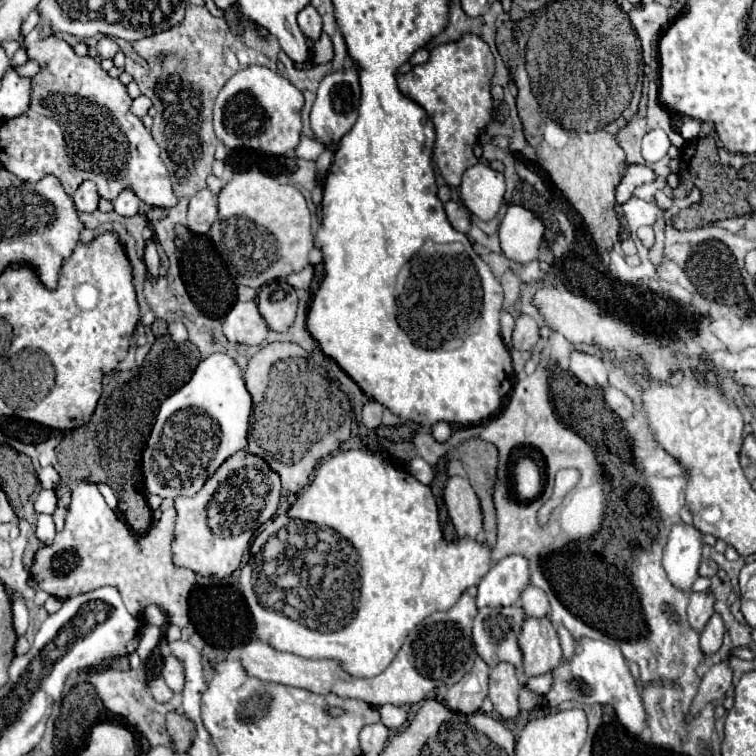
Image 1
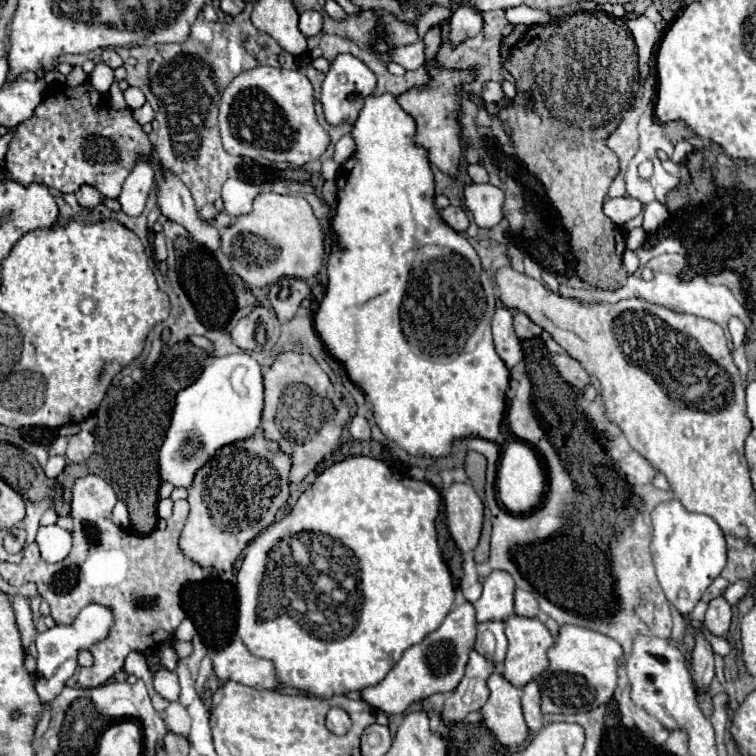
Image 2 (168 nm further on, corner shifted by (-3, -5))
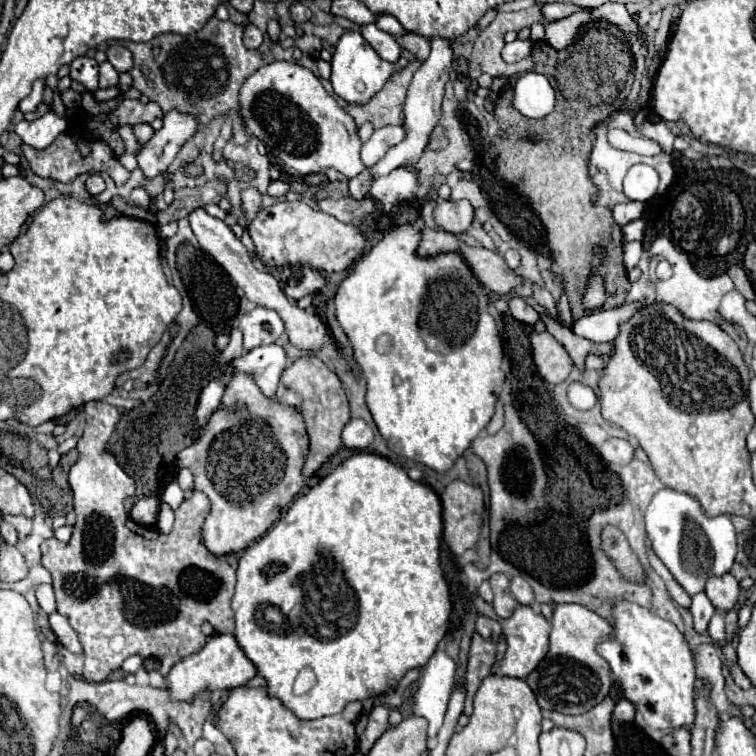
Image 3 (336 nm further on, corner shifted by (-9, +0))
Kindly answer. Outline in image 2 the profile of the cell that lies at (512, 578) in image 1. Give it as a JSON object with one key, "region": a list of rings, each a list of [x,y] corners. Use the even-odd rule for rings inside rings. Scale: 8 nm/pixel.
{"region":[[[492,572],[484,580],[484,590],[480,600],[474,604],[476,622],[506,620],[514,614],[514,580],[508,572]]]}

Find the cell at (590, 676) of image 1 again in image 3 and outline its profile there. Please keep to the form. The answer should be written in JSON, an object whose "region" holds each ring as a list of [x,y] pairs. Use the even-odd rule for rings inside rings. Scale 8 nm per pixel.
{"region":[[[558,605],[554,607],[554,619],[552,619],[552,633],[550,633],[550,651],[546,655],[546,659],[538,665],[538,669],[534,669],[528,675],[528,685],[530,689],[536,693],[538,703],[542,709],[552,709],[552,711],[560,711],[560,713],[568,713],[568,715],[578,715],[578,713],[586,713],[592,707],[596,707],[610,691],[612,679],[610,679],[610,665],[606,663],[606,659],[602,659],[602,655],[598,653],[598,645],[602,641],[612,639],[614,629],[612,625],[602,619],[600,615],[596,615],[594,611],[582,607],[582,605]]]}

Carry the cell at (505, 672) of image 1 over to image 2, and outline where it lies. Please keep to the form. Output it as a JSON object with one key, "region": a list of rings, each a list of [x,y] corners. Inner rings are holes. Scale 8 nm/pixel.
{"region":[[[502,674],[488,678],[488,702],[480,708],[484,726],[496,740],[498,750],[512,750],[528,736],[528,726],[522,716],[522,688],[512,686]]]}

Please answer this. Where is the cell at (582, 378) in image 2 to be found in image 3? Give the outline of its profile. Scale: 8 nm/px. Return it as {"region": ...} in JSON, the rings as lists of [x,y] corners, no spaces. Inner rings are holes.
{"region":[[[546,331],[530,335],[530,341],[534,347],[534,363],[536,363],[542,379],[550,385],[566,381],[574,367],[574,361],[570,357],[570,353],[564,349],[564,345],[560,345]]]}

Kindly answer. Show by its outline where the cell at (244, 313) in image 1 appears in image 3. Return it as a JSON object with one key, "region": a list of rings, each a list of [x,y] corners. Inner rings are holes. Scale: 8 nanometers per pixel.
{"region":[[[256,307],[248,311],[240,321],[244,333],[244,349],[254,349],[268,343],[278,343],[284,335],[284,323],[274,309]]]}

